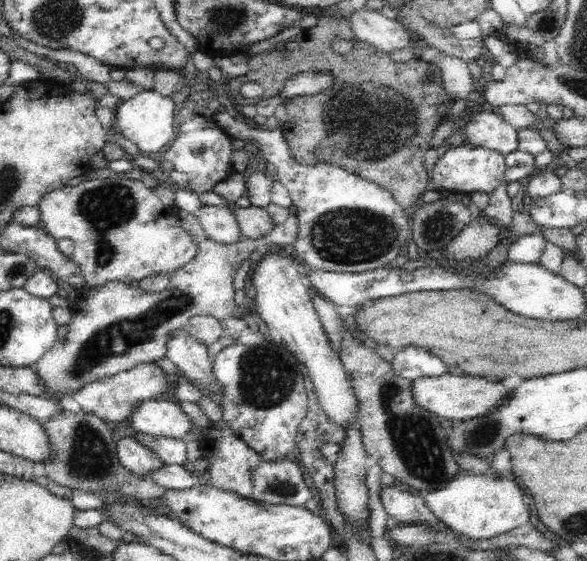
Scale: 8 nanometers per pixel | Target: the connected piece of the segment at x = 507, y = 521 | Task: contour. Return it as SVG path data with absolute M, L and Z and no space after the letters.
M459 469L446 485L428 491L424 499L442 523L468 539L478 540L494 538L529 524L530 510L524 504L525 494L519 482L498 478L486 480L484 474L478 476L474 472Z

